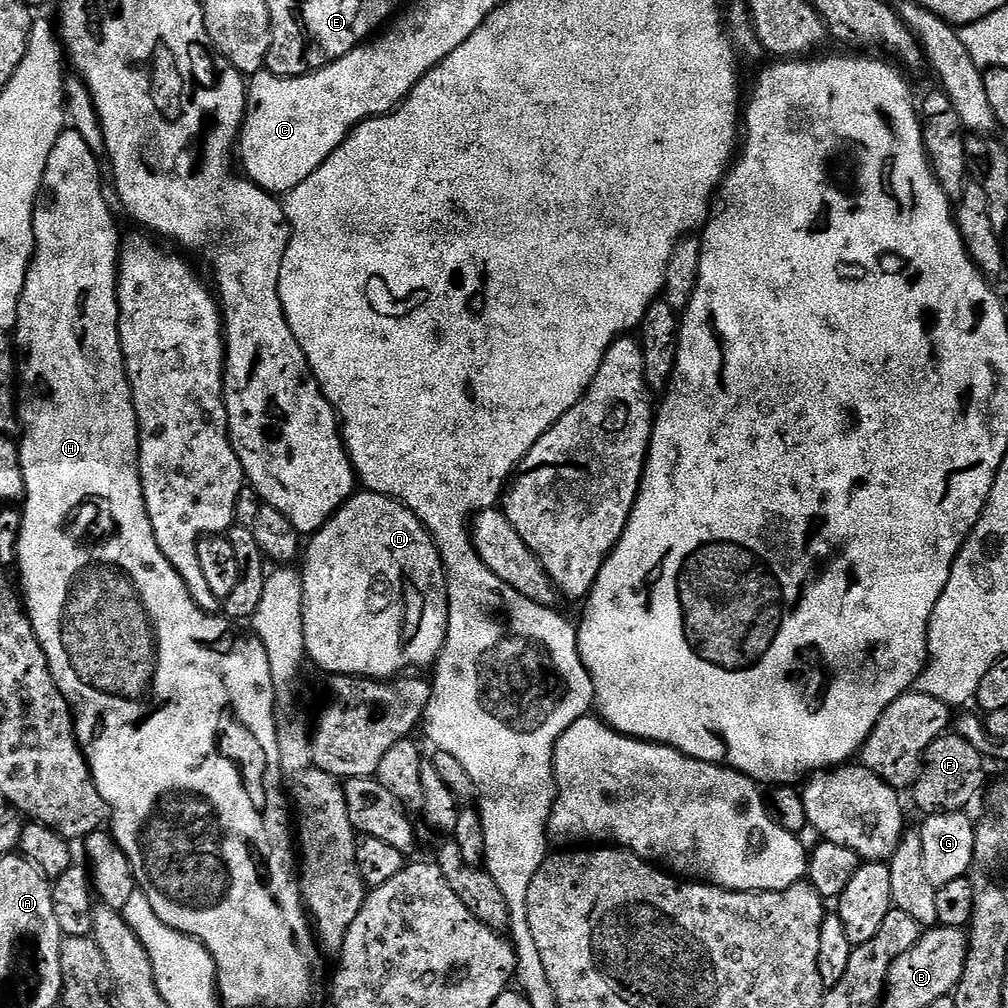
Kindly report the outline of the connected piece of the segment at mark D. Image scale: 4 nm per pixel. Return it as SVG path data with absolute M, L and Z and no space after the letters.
M360 490L353 494L346 503L335 514L327 520L324 525L316 532L311 533L309 542L306 544L306 551L303 553L302 561L304 560L304 568L302 567L302 615L304 617L304 650L309 661L312 660L320 668L325 668L328 674L335 674L337 676L363 676L369 680L385 681L389 678L399 677L407 668L424 668L427 666L435 665L436 660L440 657L440 651L444 649L446 642L446 634L448 633L448 575L444 573L444 563L440 557L440 551L436 549L436 542L432 539L431 532L424 528L424 524L417 516L410 511L404 504L399 504L397 500L391 500L389 496L383 496L377 492L370 492L367 490Z

